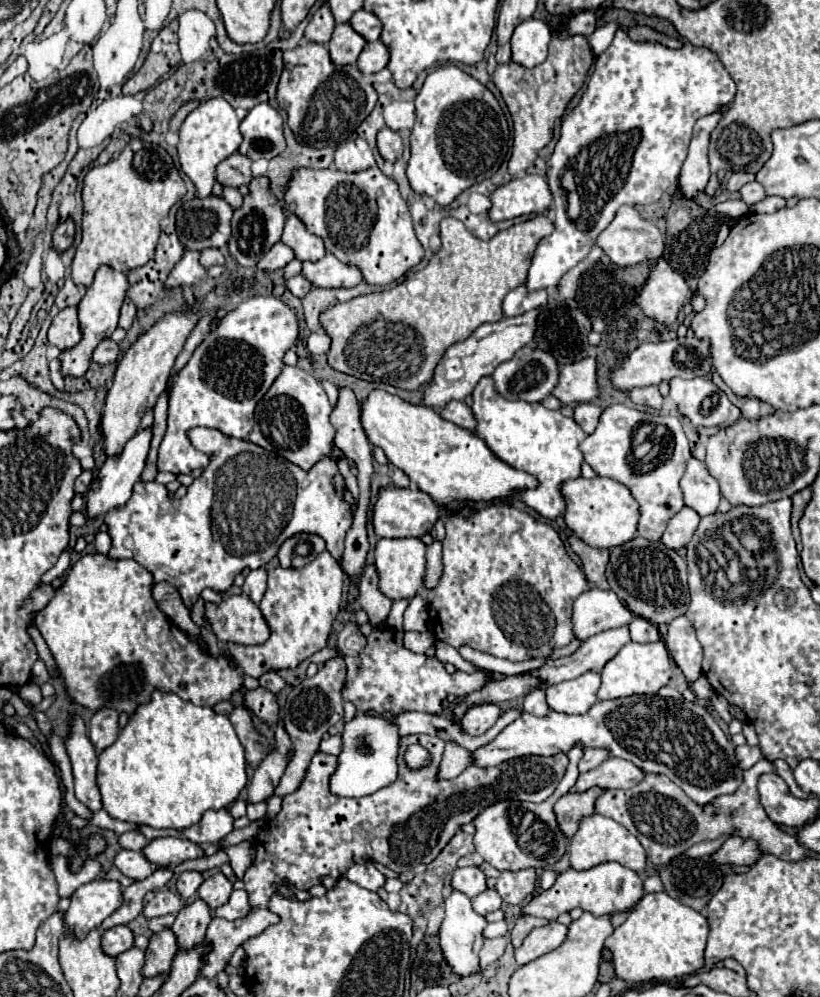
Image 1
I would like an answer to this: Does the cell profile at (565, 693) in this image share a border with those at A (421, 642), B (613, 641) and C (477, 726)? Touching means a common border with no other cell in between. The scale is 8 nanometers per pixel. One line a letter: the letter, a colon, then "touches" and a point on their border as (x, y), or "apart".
A: apart
B: touches (573, 678)
C: apart

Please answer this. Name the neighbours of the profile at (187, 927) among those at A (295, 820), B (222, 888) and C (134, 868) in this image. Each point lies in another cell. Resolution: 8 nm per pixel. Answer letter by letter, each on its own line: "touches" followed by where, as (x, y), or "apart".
A: touches (207, 927)
B: touches (205, 902)
C: apart

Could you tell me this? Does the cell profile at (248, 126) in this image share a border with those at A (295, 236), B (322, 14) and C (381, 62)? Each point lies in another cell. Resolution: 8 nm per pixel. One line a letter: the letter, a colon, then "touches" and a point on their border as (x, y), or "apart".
A: apart
B: apart
C: apart

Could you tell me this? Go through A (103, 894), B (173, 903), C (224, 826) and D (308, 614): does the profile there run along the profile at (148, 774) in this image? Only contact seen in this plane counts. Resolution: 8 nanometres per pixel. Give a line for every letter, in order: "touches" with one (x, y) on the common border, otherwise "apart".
A: apart
B: apart
C: touches (203, 814)
D: touches (173, 693)

